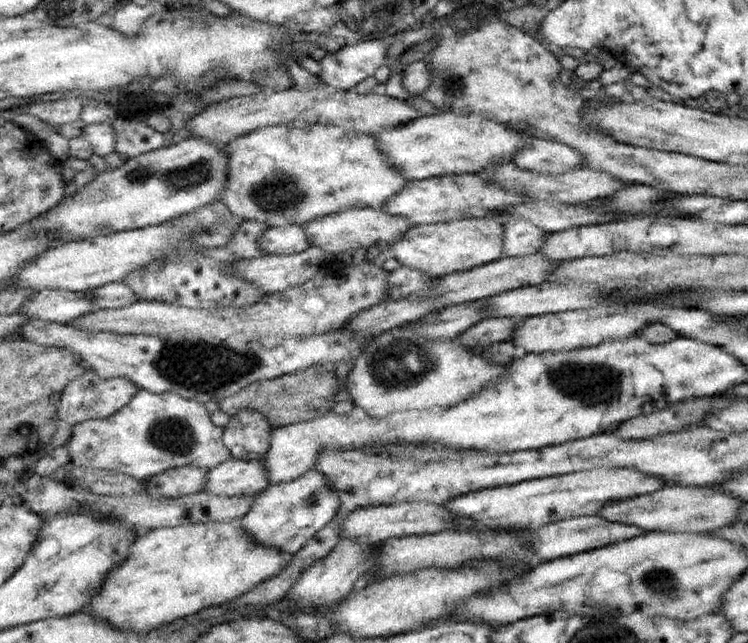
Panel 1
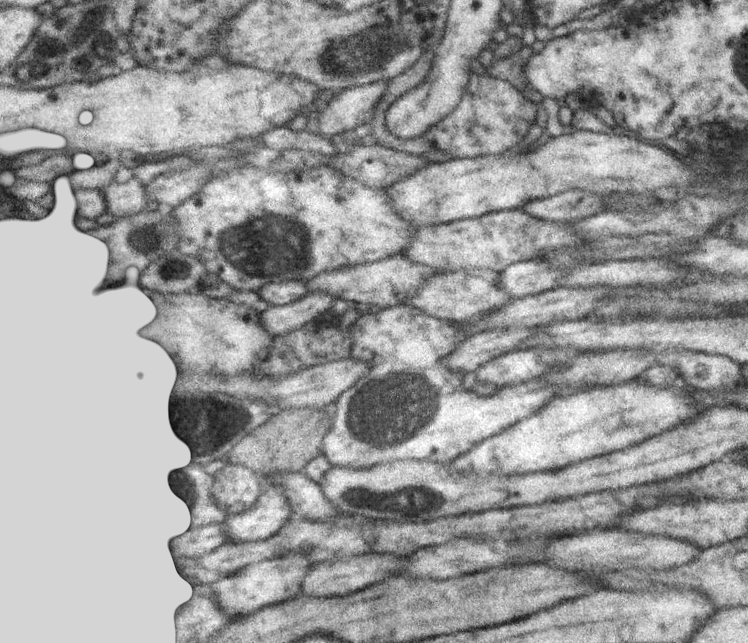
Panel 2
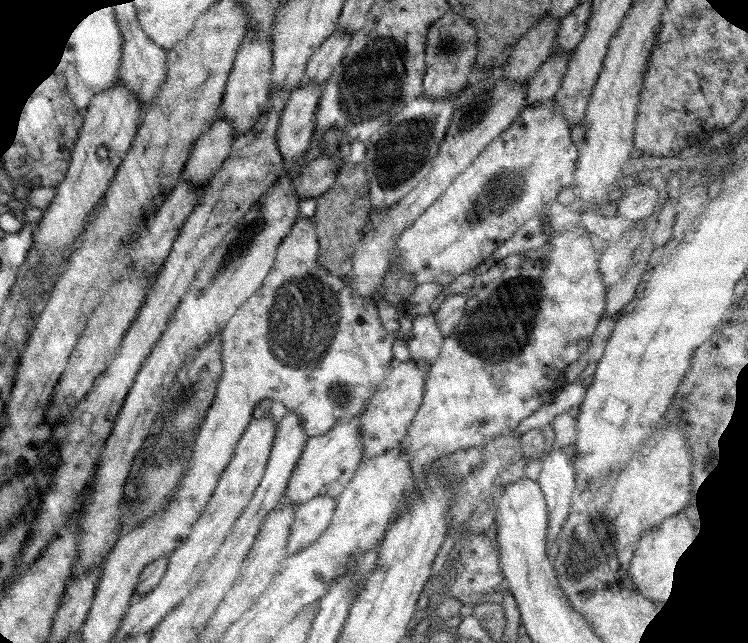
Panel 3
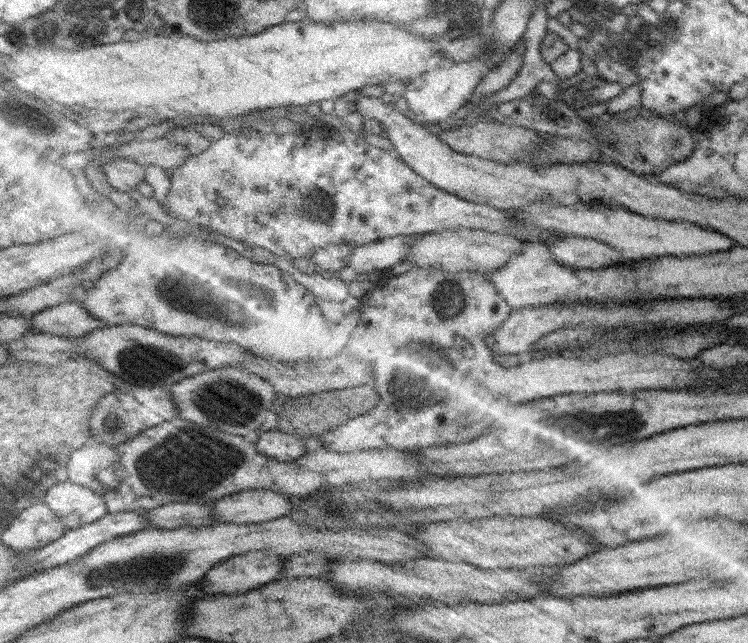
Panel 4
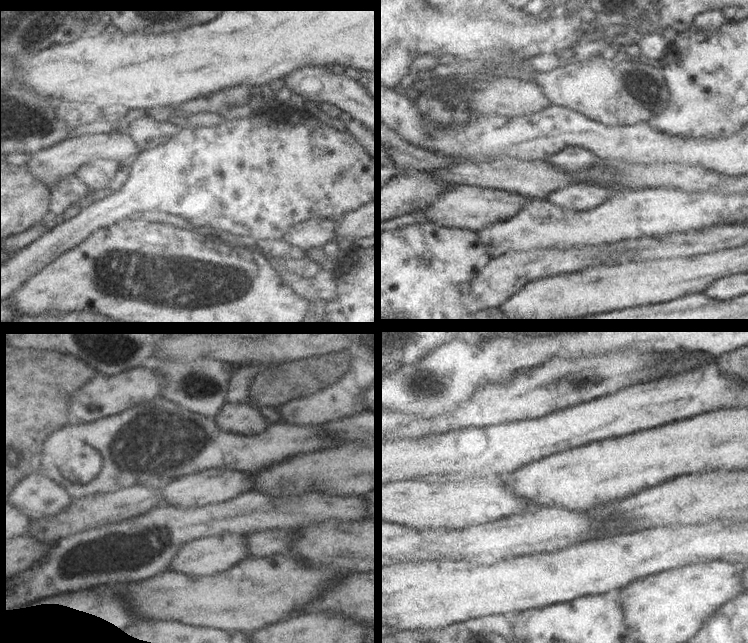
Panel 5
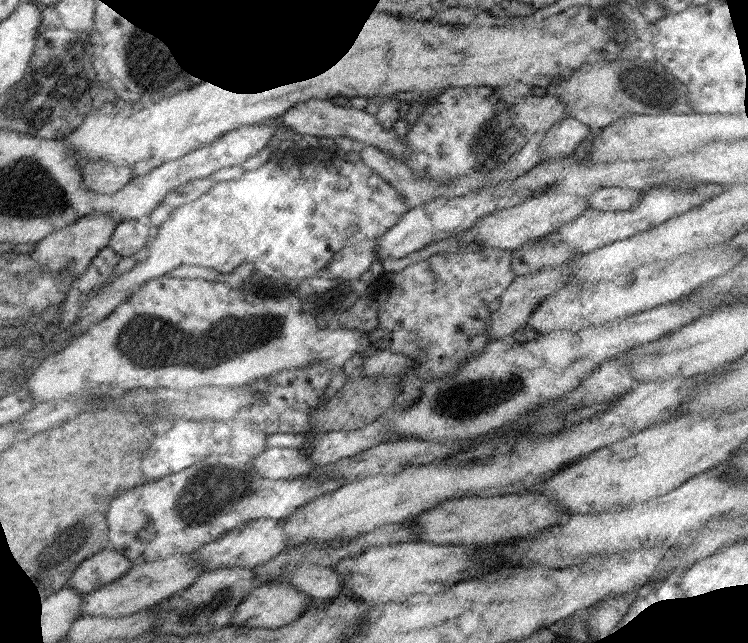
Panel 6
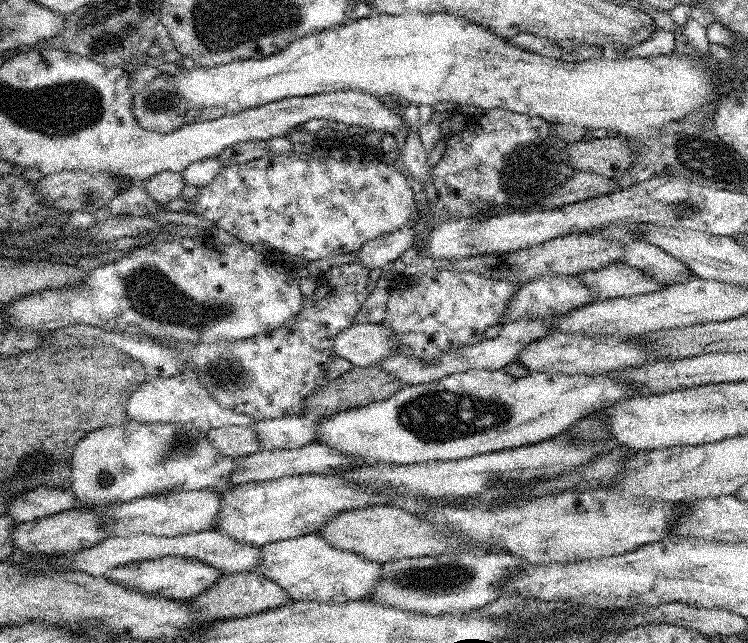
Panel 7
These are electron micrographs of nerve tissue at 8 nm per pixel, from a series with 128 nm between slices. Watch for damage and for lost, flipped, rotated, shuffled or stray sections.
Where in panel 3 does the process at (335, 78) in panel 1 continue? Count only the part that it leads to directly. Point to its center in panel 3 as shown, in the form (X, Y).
(555, 479)

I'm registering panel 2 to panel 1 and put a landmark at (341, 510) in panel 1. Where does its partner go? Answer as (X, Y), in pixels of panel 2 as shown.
(329, 562)

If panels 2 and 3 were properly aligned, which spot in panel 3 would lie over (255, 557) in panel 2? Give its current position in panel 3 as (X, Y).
(267, 115)

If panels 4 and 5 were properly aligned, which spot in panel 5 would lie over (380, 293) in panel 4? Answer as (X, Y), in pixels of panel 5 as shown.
(349, 268)

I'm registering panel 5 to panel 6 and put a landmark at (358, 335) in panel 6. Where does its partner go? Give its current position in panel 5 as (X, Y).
(317, 304)

